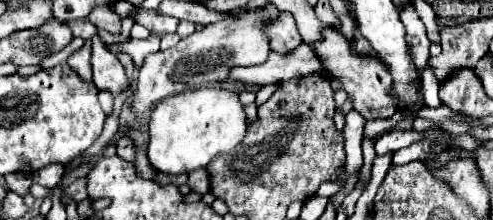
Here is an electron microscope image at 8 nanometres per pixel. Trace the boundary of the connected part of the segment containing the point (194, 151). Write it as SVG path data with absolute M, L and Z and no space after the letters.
M197 88L197 90L187 90L175 96L165 98L159 102L149 120L149 148L147 156L149 162L155 170L167 172L167 174L181 174L181 172L191 172L195 168L207 166L215 156L219 154L229 154L247 134L247 114L243 104L239 102L239 94L231 92L227 88Z

